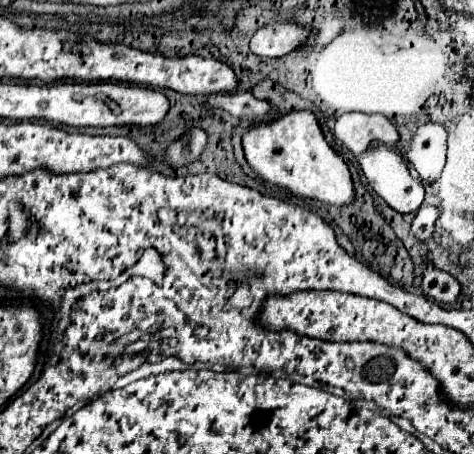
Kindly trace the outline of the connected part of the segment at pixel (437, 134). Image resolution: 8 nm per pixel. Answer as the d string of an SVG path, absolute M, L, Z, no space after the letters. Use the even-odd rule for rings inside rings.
M427 122L415 128L409 144L401 148L401 152L423 180L433 182L445 166L445 142L447 130L437 122Z

